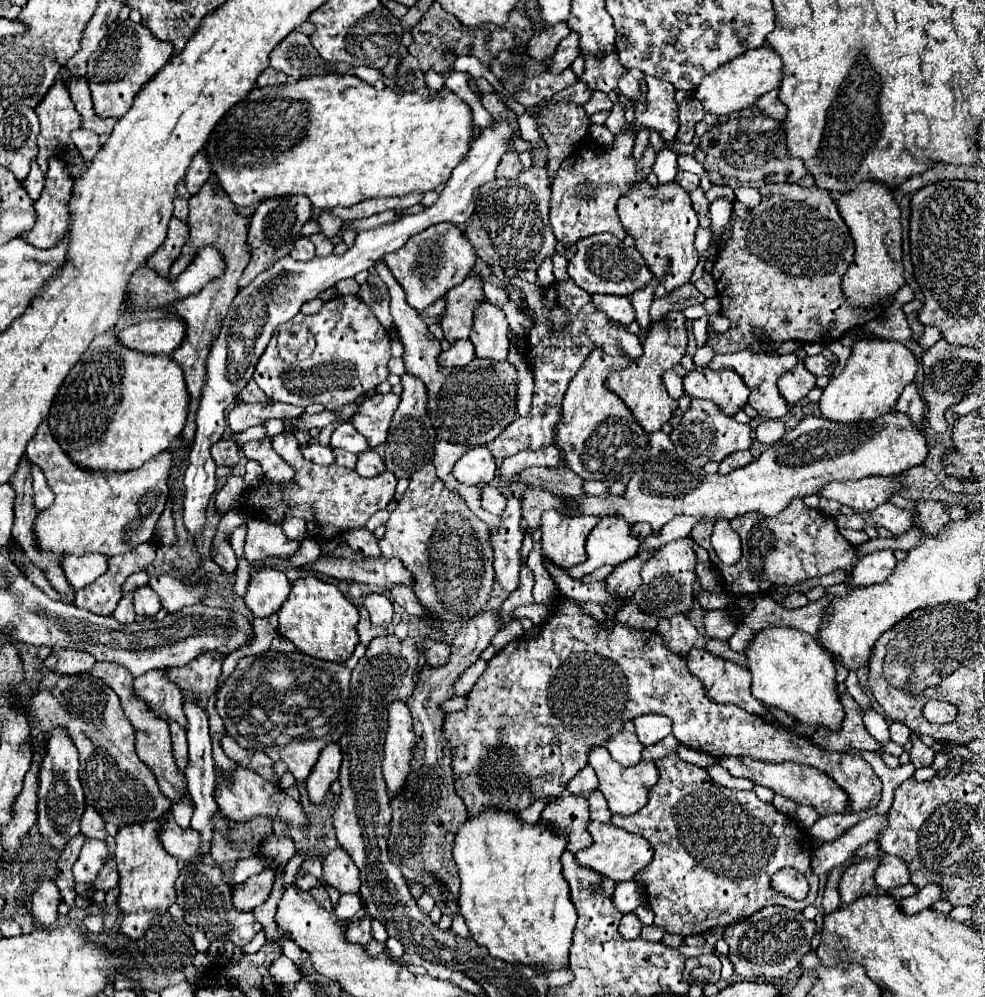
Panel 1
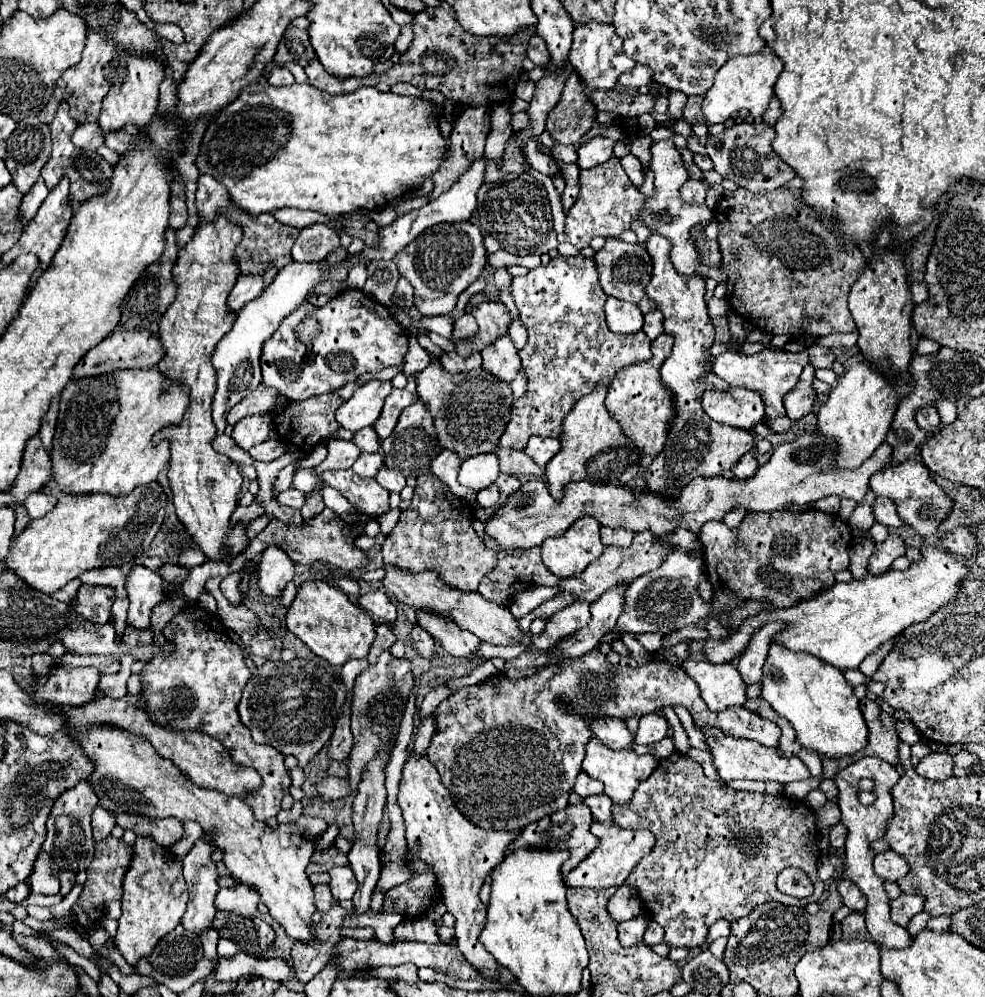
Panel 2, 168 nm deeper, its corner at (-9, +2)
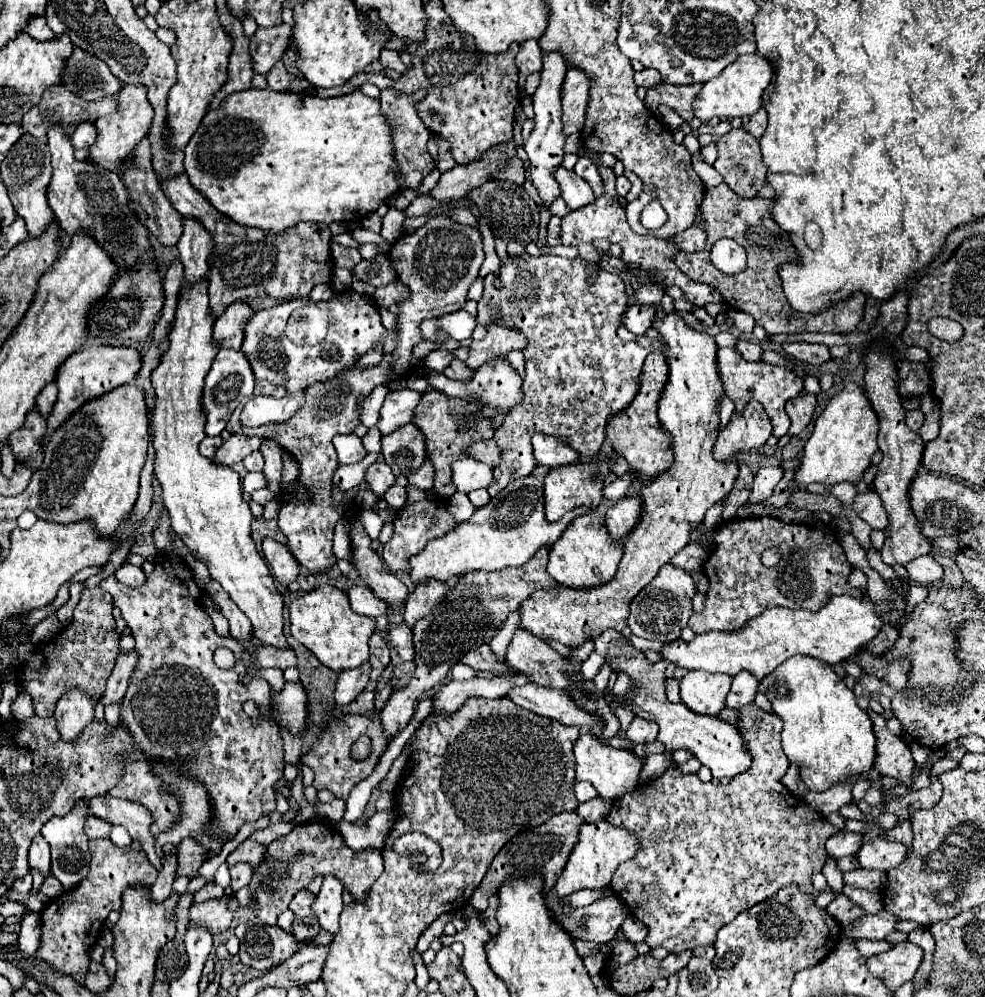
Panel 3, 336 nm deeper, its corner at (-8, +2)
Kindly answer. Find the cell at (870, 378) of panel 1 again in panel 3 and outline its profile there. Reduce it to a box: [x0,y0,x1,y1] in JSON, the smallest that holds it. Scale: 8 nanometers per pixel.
[796,381,878,485]

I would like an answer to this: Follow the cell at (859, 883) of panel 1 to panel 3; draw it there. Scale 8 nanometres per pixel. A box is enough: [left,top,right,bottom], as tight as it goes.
[826,893,864,925]

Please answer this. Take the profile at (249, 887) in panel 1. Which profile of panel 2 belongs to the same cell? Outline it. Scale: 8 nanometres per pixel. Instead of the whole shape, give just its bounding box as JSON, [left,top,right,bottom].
[215,883,261,917]

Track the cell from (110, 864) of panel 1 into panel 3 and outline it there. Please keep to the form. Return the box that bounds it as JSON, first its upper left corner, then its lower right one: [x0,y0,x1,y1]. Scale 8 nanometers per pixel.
[36,839,156,981]

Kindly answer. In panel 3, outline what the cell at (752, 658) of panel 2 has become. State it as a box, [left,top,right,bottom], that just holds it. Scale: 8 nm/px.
[726,671,758,709]

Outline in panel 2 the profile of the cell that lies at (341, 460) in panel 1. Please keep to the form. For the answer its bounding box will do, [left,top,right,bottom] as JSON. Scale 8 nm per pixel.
[353,453,383,477]

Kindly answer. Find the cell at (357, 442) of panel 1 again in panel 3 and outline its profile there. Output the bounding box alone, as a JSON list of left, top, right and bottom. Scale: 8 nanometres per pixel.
[362,427,382,453]

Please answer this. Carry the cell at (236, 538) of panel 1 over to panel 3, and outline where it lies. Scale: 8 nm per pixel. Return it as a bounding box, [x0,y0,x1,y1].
[200,437,222,457]

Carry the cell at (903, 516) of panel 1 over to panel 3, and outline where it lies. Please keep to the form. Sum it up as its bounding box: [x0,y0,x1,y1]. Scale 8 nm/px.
[854,491,888,529]

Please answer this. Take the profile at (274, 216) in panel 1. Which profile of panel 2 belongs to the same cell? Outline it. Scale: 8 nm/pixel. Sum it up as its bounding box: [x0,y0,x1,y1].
[227,269,275,315]

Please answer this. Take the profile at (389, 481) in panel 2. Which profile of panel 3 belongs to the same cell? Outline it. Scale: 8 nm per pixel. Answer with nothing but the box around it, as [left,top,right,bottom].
[384,483,406,509]

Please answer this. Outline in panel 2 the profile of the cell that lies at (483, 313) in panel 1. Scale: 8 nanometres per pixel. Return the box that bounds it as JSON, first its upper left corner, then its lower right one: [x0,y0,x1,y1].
[481,335,521,383]

